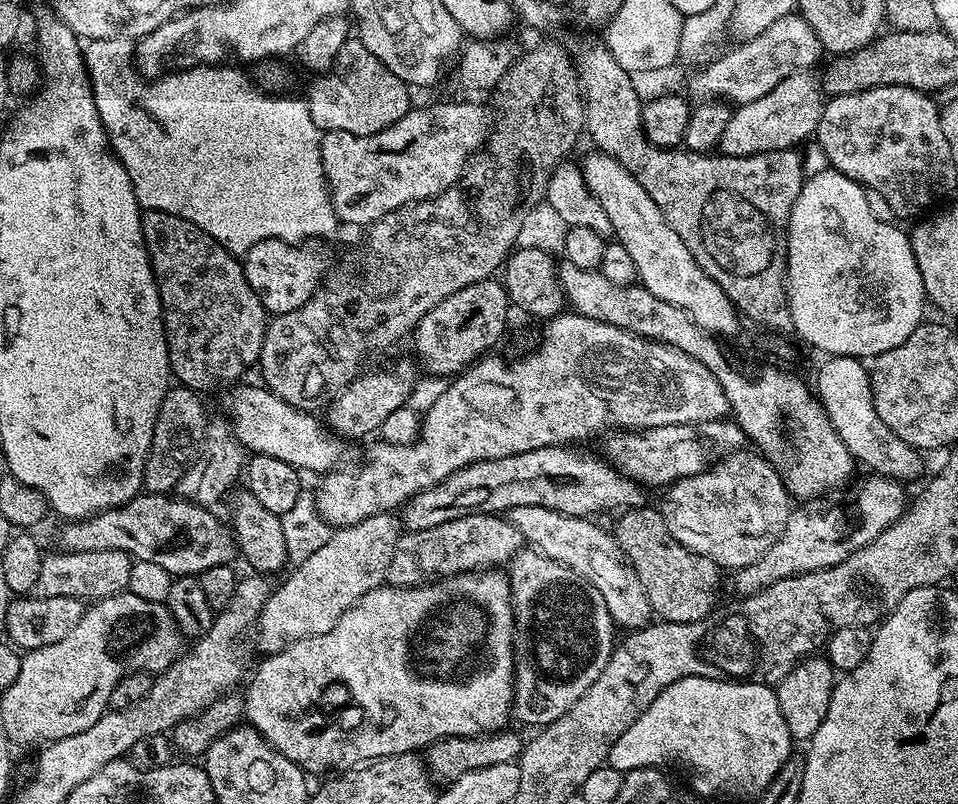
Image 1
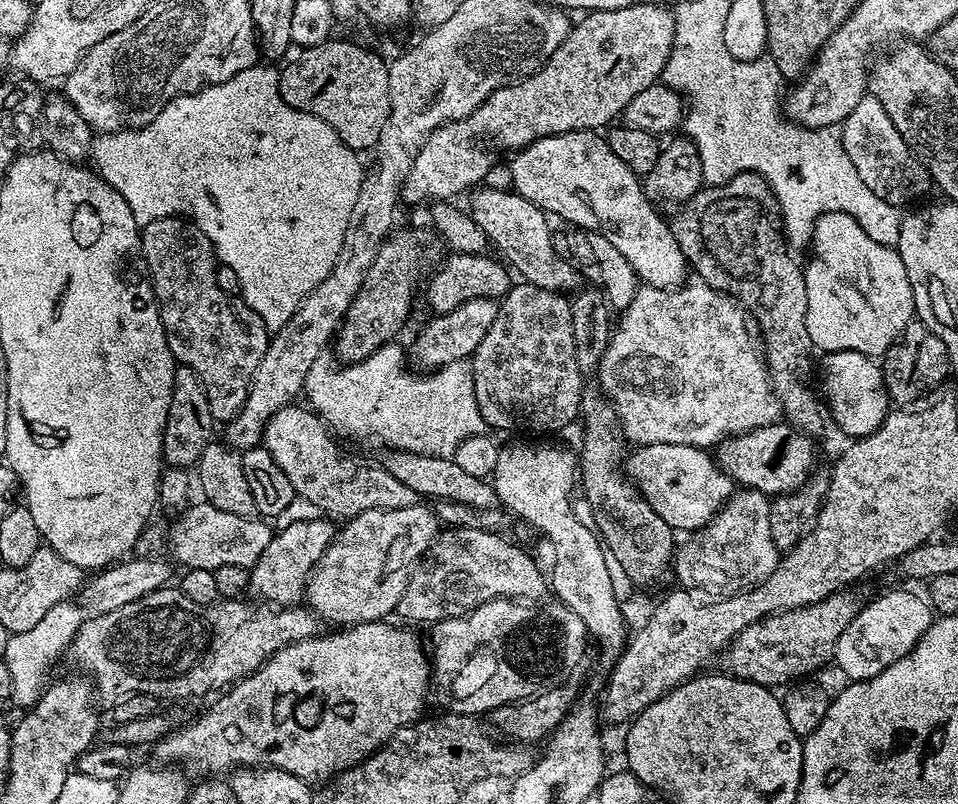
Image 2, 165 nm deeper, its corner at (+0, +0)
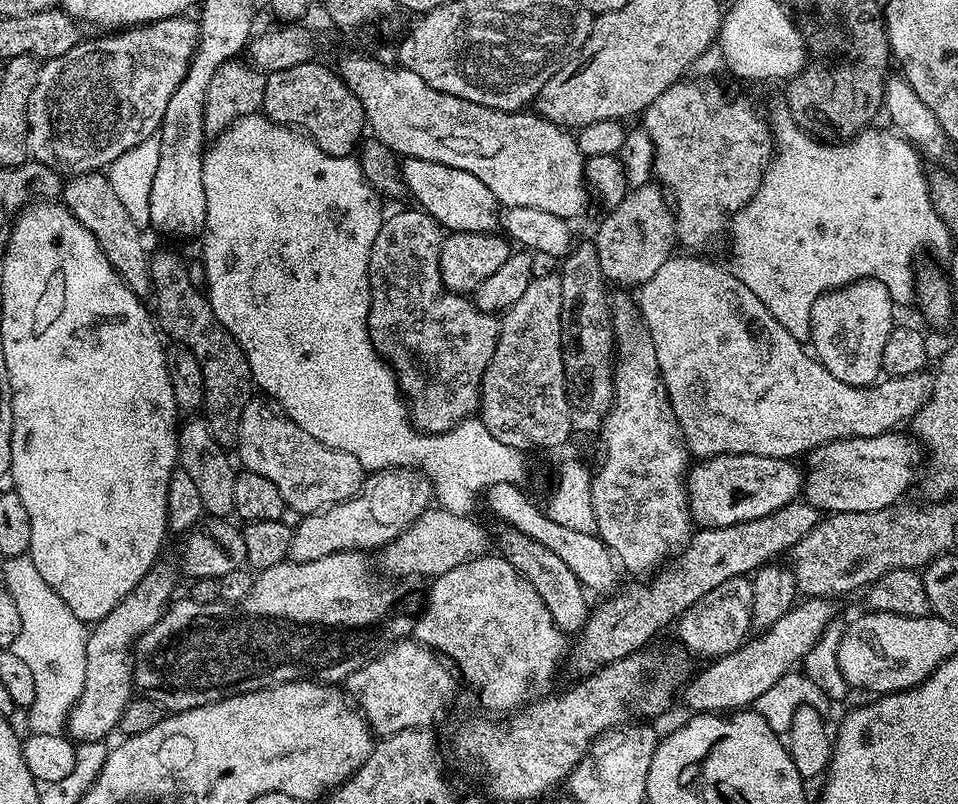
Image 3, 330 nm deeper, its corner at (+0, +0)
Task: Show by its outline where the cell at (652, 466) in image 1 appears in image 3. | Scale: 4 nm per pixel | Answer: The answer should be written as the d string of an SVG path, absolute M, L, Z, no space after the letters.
M893 430L880 436L870 438L846 438L835 440L813 448L807 453L808 468L804 472L804 487L802 489L803 503L819 508L821 513L834 512L873 512L883 508L893 507L905 499L904 491L916 480L916 471L922 468L922 445L919 440L903 431Z

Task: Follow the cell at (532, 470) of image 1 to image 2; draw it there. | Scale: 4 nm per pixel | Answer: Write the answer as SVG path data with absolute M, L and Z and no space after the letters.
M658 442L639 445L632 451L627 453L622 465L627 479L635 484L654 514L674 530L681 528L684 534L691 534L703 528L733 494L732 477L720 469L705 449L695 448L693 444Z

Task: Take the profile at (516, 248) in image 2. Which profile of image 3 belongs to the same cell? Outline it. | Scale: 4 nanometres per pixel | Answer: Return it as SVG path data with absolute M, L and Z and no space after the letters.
M405 159L402 164L403 182L407 195L413 196L415 203L425 212L432 215L441 229L454 232L496 232L502 220L502 205L486 190L486 185L478 182L474 174L466 174L466 170L454 170L454 166L442 166L438 162Z

